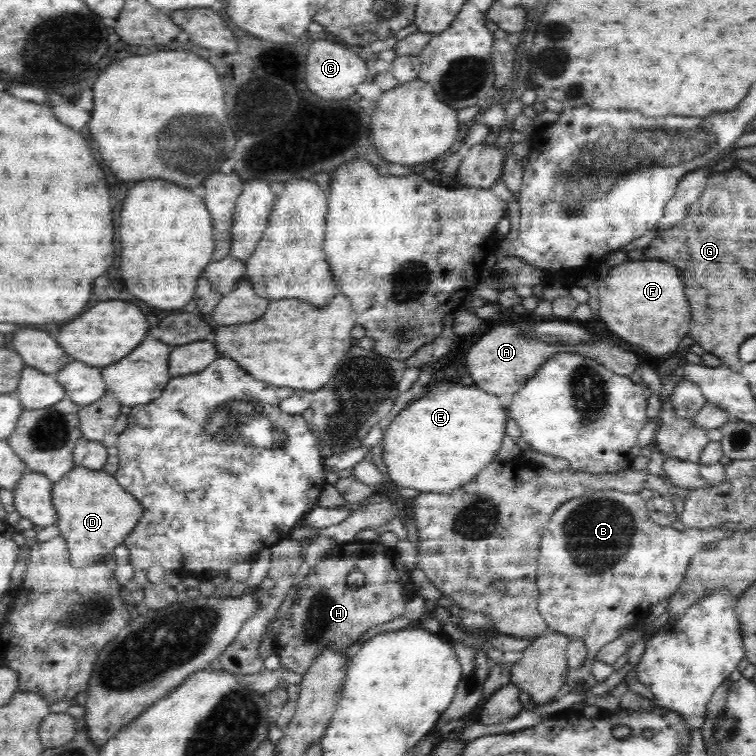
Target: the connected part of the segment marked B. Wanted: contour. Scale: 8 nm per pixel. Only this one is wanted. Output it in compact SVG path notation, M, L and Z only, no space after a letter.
M602 490L600 492L592 492L584 494L580 498L572 498L570 502L564 502L552 513L552 518L548 524L544 526L544 534L541 535L540 540L540 555L537 559L537 576L536 583L538 583L538 591L540 596L538 598L538 610L542 618L546 621L546 632L559 632L565 634L571 640L581 640L587 646L587 664L578 668L577 670L568 670L564 684L570 687L570 692L586 692L589 691L597 682L591 676L590 664L596 661L596 654L600 652L602 646L606 646L608 642L616 640L618 636L622 636L628 630L628 626L638 626L645 622L649 616L649 611L652 606L661 600L668 599L676 590L678 590L684 576L687 572L687 567L690 565L692 558L699 554L700 549L704 549L710 543L728 536L729 532L725 526L718 526L718 528L708 528L708 530L698 530L688 528L686 531L678 531L670 526L662 526L656 524L650 517L647 511L647 502L644 501L638 493L622 493L618 490Z

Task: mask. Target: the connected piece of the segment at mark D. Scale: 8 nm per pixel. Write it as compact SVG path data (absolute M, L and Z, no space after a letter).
M75 467L53 484L52 503L58 515L56 525L66 539L70 563L76 568L94 565L114 553L144 514L140 502L120 486L115 475L85 467Z

